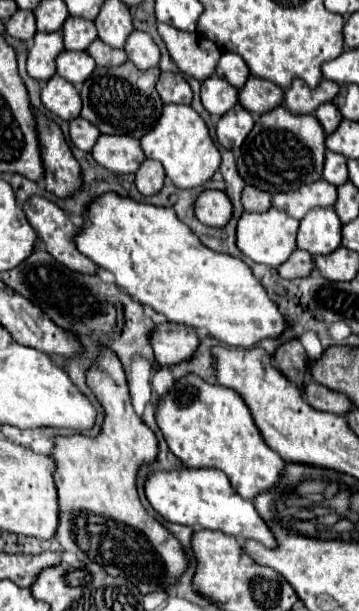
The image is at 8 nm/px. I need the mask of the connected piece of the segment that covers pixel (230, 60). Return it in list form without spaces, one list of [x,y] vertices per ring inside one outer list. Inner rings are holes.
[[[222,52],[218,66],[216,66],[216,76],[228,80],[234,88],[240,88],[240,84],[244,84],[244,80],[248,80],[248,66],[244,64],[244,60],[234,54],[234,52]]]

